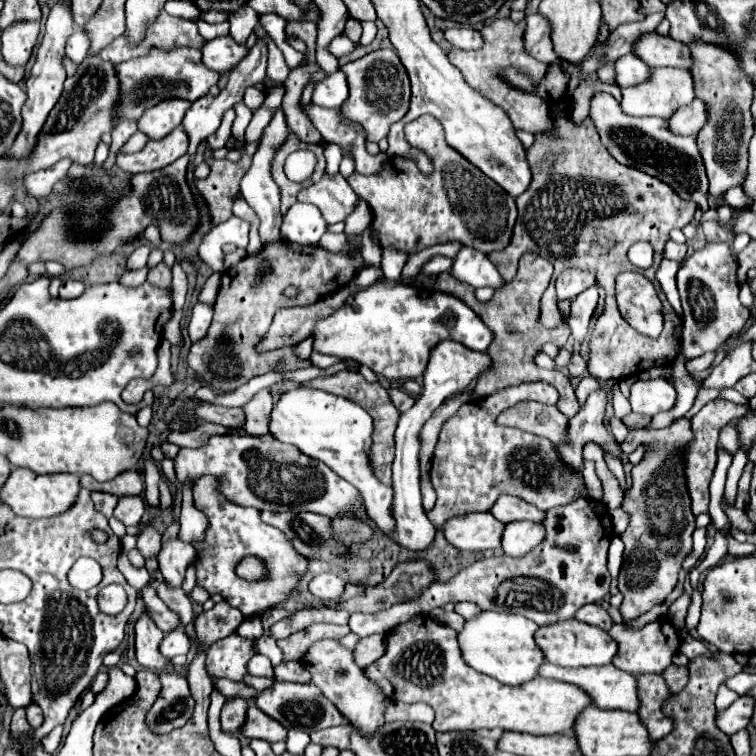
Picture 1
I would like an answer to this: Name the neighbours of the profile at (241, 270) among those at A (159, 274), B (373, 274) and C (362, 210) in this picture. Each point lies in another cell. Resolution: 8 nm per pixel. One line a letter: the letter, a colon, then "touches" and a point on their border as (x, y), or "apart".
A: apart
B: touches (356, 274)
C: touches (353, 236)

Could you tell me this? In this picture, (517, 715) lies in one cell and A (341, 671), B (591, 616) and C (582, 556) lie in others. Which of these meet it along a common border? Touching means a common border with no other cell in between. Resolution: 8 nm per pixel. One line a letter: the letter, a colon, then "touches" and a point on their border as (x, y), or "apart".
A: touches (376, 684)
B: apart
C: touches (406, 622)

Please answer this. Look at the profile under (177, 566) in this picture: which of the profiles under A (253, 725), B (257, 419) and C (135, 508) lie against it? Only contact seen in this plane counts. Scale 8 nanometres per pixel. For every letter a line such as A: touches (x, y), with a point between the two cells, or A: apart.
A: apart
B: apart
C: apart

